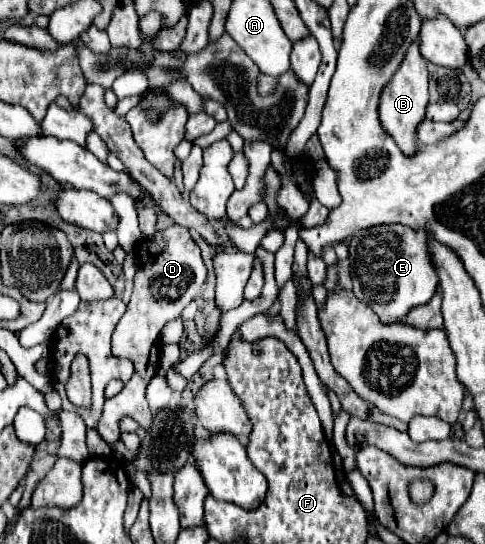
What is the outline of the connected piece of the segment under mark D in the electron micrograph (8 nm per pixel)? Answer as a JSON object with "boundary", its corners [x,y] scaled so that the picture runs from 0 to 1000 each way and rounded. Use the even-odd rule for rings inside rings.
{"boundary":[[[359,412],[355,419],[338,423],[338,434],[326,434],[318,441],[297,441],[285,463],[305,463],[305,474],[285,489],[272,551],[231,618],[231,651],[247,658],[268,658],[276,665],[276,691],[264,706],[256,706],[247,724],[219,735],[210,754],[210,772],[202,772],[198,779],[202,798],[223,816],[235,816],[243,809],[243,776],[252,765],[272,765],[293,787],[301,787],[313,776],[309,746],[301,735],[301,710],[326,680],[330,610],[342,592],[375,577],[375,570],[388,563],[392,551],[404,548],[425,515],[425,485],[412,471],[412,456],[392,438],[388,419],[379,415]]]}

